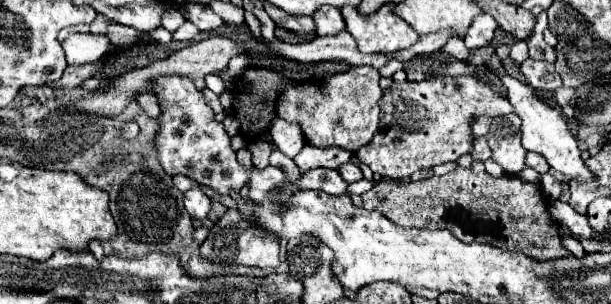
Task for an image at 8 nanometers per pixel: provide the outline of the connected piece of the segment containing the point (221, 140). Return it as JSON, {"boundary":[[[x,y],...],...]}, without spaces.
{"boundary":[[[158,76],[152,80],[152,92],[160,104],[160,130],[156,132],[158,162],[162,170],[170,176],[182,174],[202,186],[210,186],[220,196],[230,196],[238,192],[244,184],[250,186],[250,200],[262,204],[266,194],[274,188],[286,184],[286,176],[280,168],[268,166],[266,170],[242,168],[236,160],[236,152],[230,146],[230,136],[226,134],[222,122],[216,122],[212,108],[206,104],[204,94],[196,90],[194,82],[186,76]]]}

